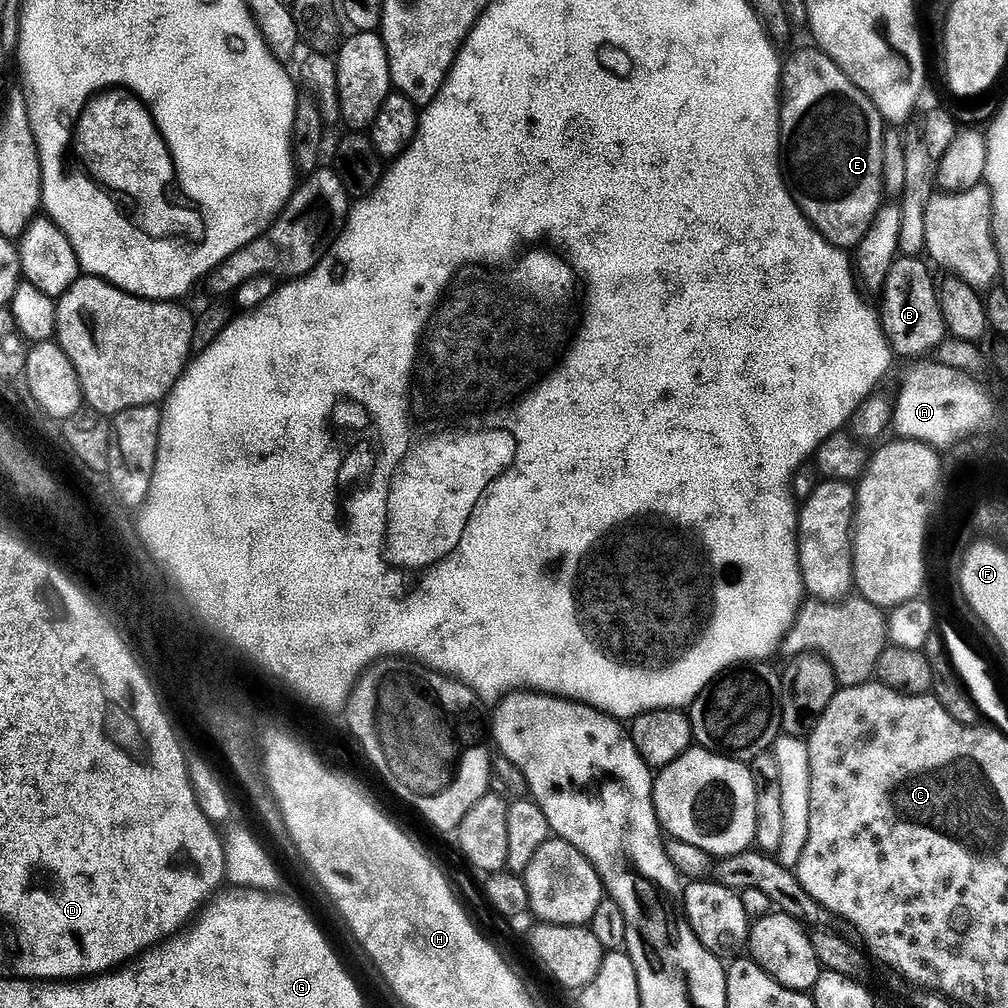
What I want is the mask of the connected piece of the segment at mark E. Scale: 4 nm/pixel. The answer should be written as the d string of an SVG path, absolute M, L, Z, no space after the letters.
M815 46L804 48L801 52L796 52L792 57L785 59L782 64L782 103L780 106L780 155L782 157L782 171L784 173L784 183L788 186L788 192L794 198L794 202L802 210L802 214L818 231L826 242L830 242L835 248L845 250L855 250L866 238L872 223L876 221L876 216L886 200L884 190L884 175L882 174L882 142L886 131L886 121L881 116L880 111L870 102L870 98L850 78L835 62L828 57L825 52L820 51Z

